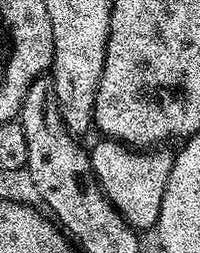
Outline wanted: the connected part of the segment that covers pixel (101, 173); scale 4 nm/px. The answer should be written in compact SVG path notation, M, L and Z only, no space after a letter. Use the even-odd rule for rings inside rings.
M97 138L97 143L90 147L92 157L92 171L100 182L100 187L106 193L106 197L116 208L120 210L123 217L137 232L145 233L157 226L160 222L160 206L162 197L166 193L166 181L170 181L170 169L174 158L173 152L168 149L133 149L120 143L117 139Z

